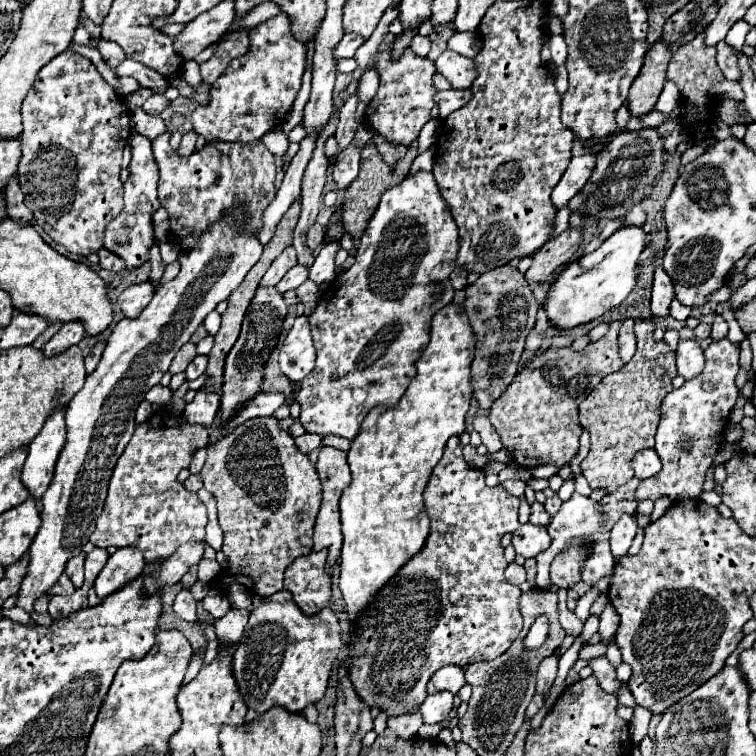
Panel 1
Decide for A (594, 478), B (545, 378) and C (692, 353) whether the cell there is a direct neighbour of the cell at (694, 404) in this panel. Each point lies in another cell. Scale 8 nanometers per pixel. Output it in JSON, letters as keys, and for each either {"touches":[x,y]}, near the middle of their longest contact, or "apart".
{"A":{"touches":[659,418]},"B":"apart","C":{"touches":[701,370]}}

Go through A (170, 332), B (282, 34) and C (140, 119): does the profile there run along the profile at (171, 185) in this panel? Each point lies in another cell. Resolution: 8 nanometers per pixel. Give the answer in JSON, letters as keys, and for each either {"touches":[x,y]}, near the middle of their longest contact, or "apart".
{"A":{"touches":[219,220]},"B":{"touches":[234,142]},"C":{"touches":[160,135]}}

